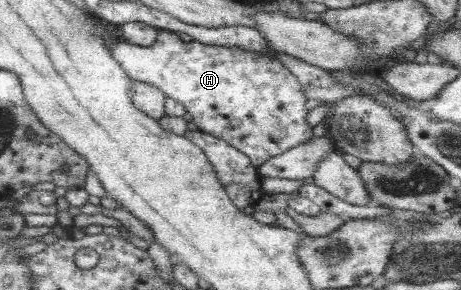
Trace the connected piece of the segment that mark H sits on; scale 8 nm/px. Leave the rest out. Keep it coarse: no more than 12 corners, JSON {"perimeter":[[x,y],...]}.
{"perimeter":[[185,42],[106,44],[256,168],[314,137],[278,59]]}

